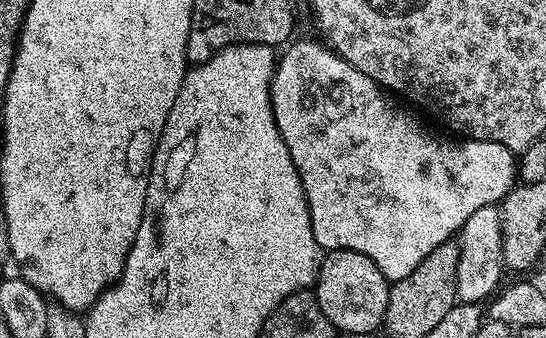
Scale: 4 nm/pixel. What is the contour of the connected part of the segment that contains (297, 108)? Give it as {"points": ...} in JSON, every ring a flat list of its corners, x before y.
{"points":[[300,40,289,43,279,53,276,61,276,72,272,76,272,113,274,122,286,142,286,150,290,150,292,165,298,170,298,178,304,187,304,197,308,203,310,214,310,226,314,230,314,238,321,250,333,252,334,250,358,250,358,254,366,254,378,270,390,282,406,278,430,250,449,243,459,233,460,228,474,214,474,210,482,210,482,206,491,204,499,205,504,197,512,191,518,180,518,156,517,153,506,150,506,146,498,146,498,142,486,142,485,140,469,140,467,138,449,138,447,135,435,136,430,129,424,128,420,120,415,120,404,108,395,104,397,101,380,85,374,83,362,70,350,66,332,51,327,43,316,40]]}

